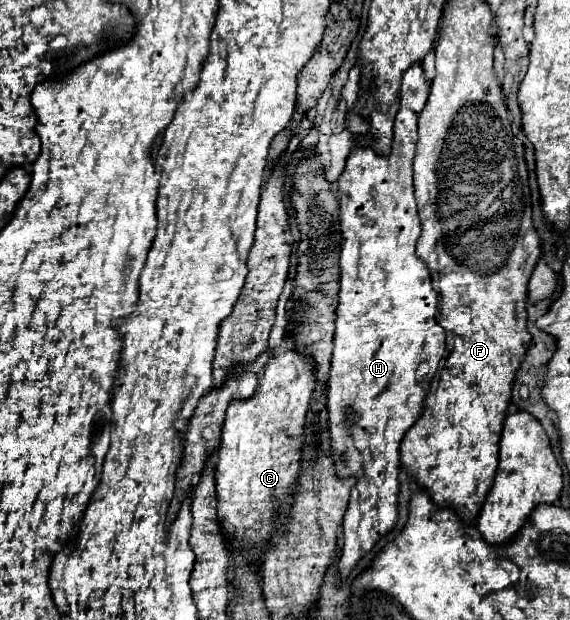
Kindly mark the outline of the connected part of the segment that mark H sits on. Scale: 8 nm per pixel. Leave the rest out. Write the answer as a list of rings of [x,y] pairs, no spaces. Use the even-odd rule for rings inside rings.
[[[422,65],[410,67],[402,79],[400,109],[394,123],[390,157],[380,157],[370,147],[352,145],[346,169],[338,179],[340,229],[344,245],[340,253],[340,303],[336,311],[336,335],[326,409],[336,475],[340,475],[340,479],[358,479],[356,487],[352,487],[348,515],[344,517],[344,547],[338,561],[338,571],[342,579],[348,579],[356,563],[378,543],[382,535],[392,531],[398,521],[398,447],[404,433],[418,421],[428,393],[428,385],[420,385],[416,381],[416,369],[424,361],[430,363],[432,369],[438,367],[440,359],[446,353],[444,329],[436,321],[438,293],[432,289],[432,279],[426,263],[416,255],[420,219],[412,185],[412,161],[418,141],[418,115],[424,109],[428,95],[430,85],[424,81]]]

